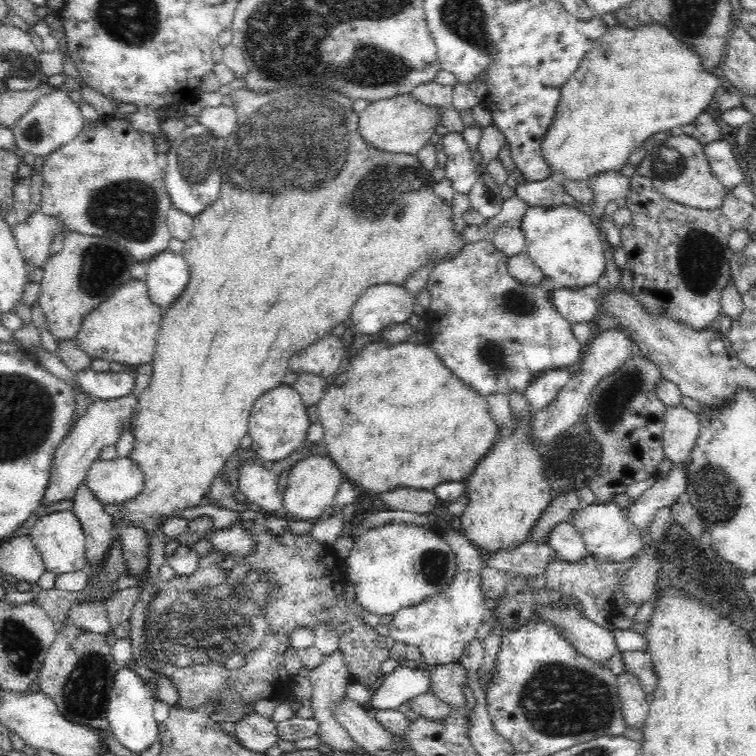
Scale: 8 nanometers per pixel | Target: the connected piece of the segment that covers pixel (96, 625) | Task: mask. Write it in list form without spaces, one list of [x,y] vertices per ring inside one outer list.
[[[74,603],[67,612],[67,620],[69,624],[96,634],[114,635],[104,603]]]

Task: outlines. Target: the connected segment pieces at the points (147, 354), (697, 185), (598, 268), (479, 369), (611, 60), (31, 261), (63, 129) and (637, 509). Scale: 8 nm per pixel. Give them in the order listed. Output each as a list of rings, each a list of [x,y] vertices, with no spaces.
[[[132,278],[108,300],[93,308],[81,323],[75,339],[92,360],[102,358],[136,368],[153,359],[163,314],[161,308],[149,298],[145,280]]]
[[[682,133],[670,135],[638,164],[636,172],[652,181],[657,191],[668,200],[700,210],[717,209],[728,190],[716,179],[708,164],[704,145],[694,137]]]
[[[528,205],[520,227],[525,236],[524,252],[546,278],[552,279],[561,288],[579,290],[604,282],[606,260],[602,245],[603,235],[594,216],[586,215],[581,208],[572,205]]]
[[[490,240],[477,241],[449,261],[434,266],[427,288],[431,302],[425,313],[427,343],[451,373],[470,386],[479,396],[524,392],[544,371],[573,365],[584,348],[572,333],[572,325],[558,315],[550,303],[552,291],[544,286],[544,280],[536,287],[518,283],[508,273],[507,258]]]
[[[651,22],[650,24],[636,25],[634,28],[624,27],[620,24],[607,27],[607,31],[598,40],[595,40],[589,52],[579,62],[574,74],[566,80],[566,84],[560,90],[560,100],[554,114],[554,120],[542,140],[542,155],[550,167],[552,177],[561,176],[570,180],[584,180],[587,182],[589,177],[597,175],[599,172],[620,171],[627,164],[628,157],[633,150],[636,150],[642,142],[648,140],[650,136],[658,132],[667,132],[671,129],[679,129],[684,124],[694,122],[704,111],[713,110],[717,94],[721,91],[721,80],[712,75],[712,72],[704,71],[702,61],[694,53],[694,50],[687,44],[679,41],[660,23]]]
[[[36,211],[13,228],[19,252],[29,269],[43,268],[50,258],[50,244],[56,233],[62,235],[69,232],[61,225],[59,218],[46,216]]]
[[[60,88],[53,89],[36,100],[36,104],[21,116],[11,128],[14,137],[15,151],[22,157],[32,154],[35,158],[45,158],[54,150],[68,144],[78,136],[85,120],[78,103],[72,101]]]
[[[686,460],[686,462],[682,462],[681,464],[678,464],[678,466],[672,467],[665,479],[657,479],[654,486],[651,486],[648,490],[644,491],[632,504],[625,508],[625,510],[627,510],[627,520],[634,524],[640,532],[649,529],[652,520],[654,520],[654,516],[656,516],[656,512],[658,512],[660,508],[670,506],[677,502],[679,498],[685,496],[687,483],[685,468],[687,467],[688,461],[689,460]]]

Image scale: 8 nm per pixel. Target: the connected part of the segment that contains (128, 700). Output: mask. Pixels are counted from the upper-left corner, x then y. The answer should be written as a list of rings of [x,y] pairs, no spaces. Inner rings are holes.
[[[120,667],[114,675],[113,688],[111,689],[110,702],[108,704],[107,719],[111,727],[113,736],[118,743],[127,750],[144,752],[156,742],[159,737],[158,722],[153,717],[153,709],[156,706],[154,699],[155,688],[151,682],[148,682],[134,670]]]

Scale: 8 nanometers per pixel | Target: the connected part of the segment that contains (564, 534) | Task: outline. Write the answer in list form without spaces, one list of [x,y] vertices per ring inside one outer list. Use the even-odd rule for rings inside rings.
[[[570,521],[556,526],[547,537],[547,544],[554,551],[556,559],[575,563],[586,555],[590,555],[586,550],[582,535],[574,529]]]

